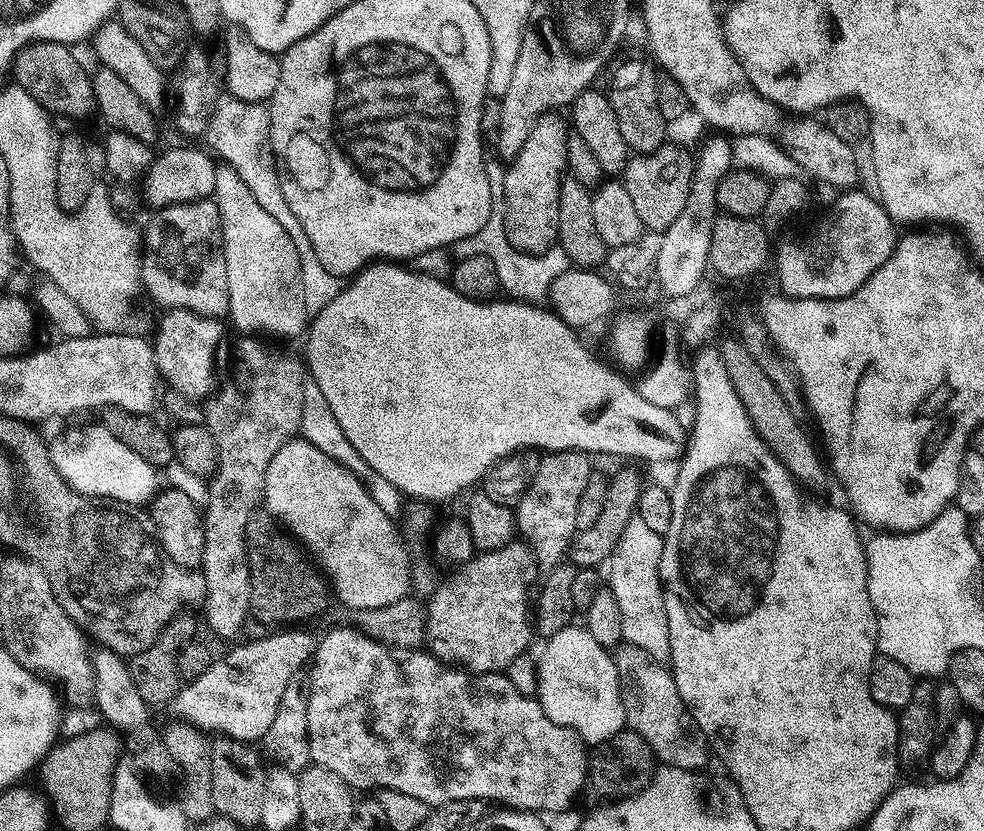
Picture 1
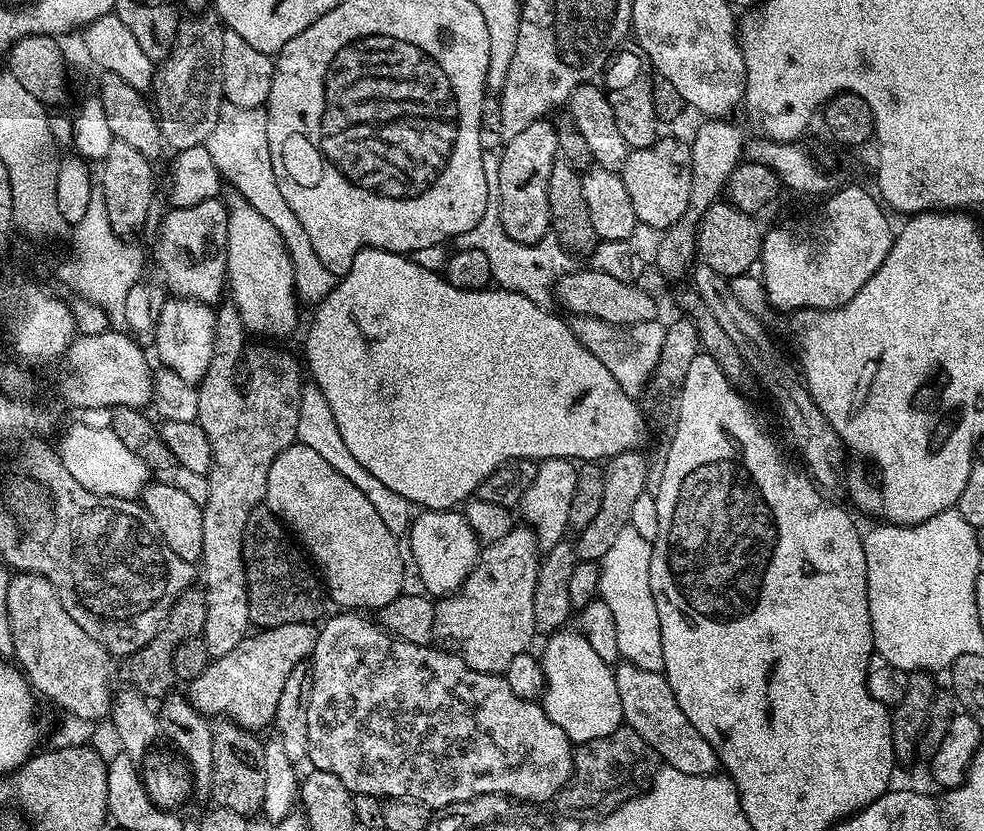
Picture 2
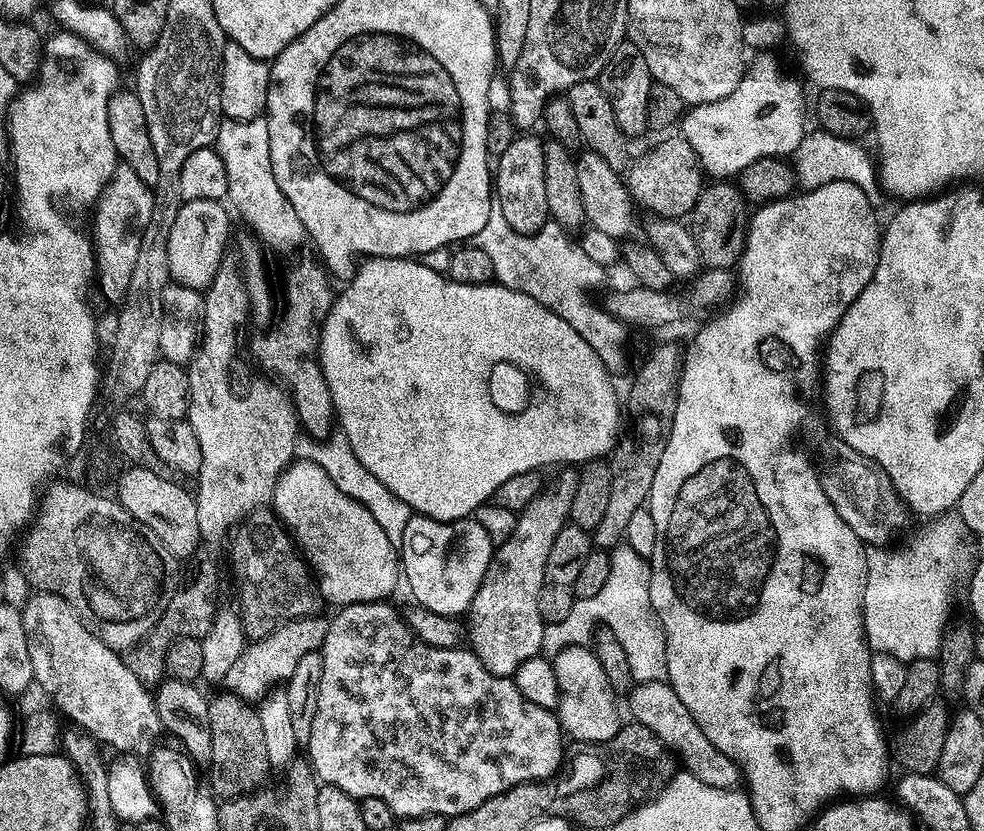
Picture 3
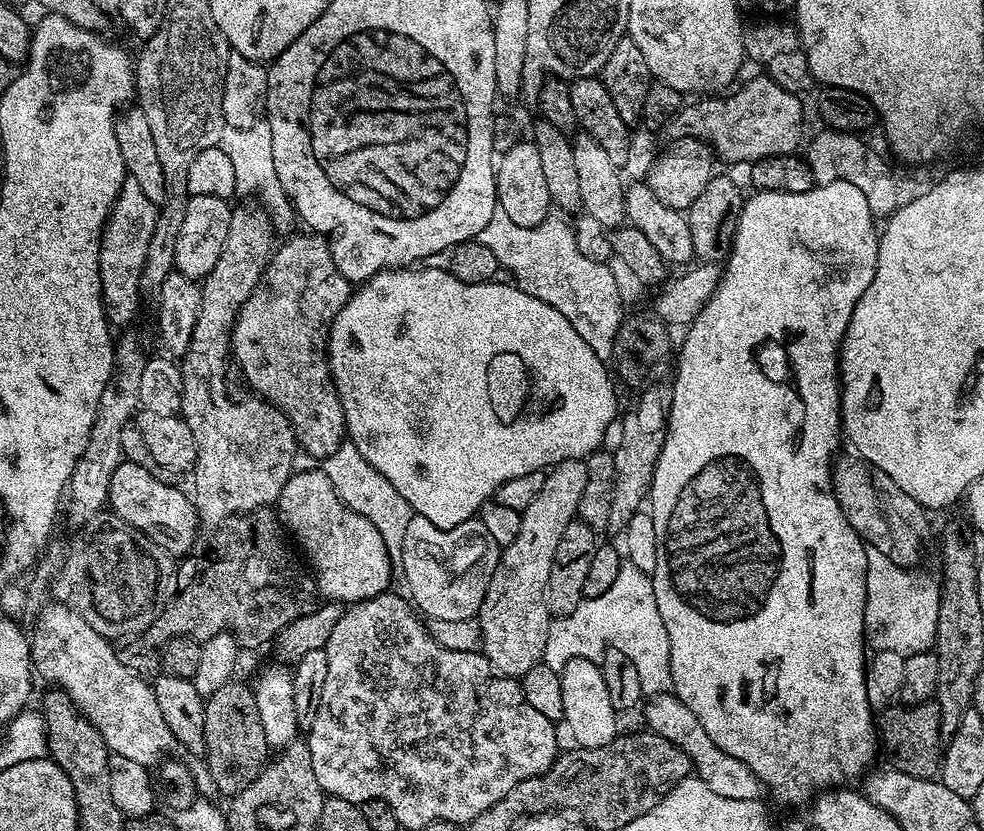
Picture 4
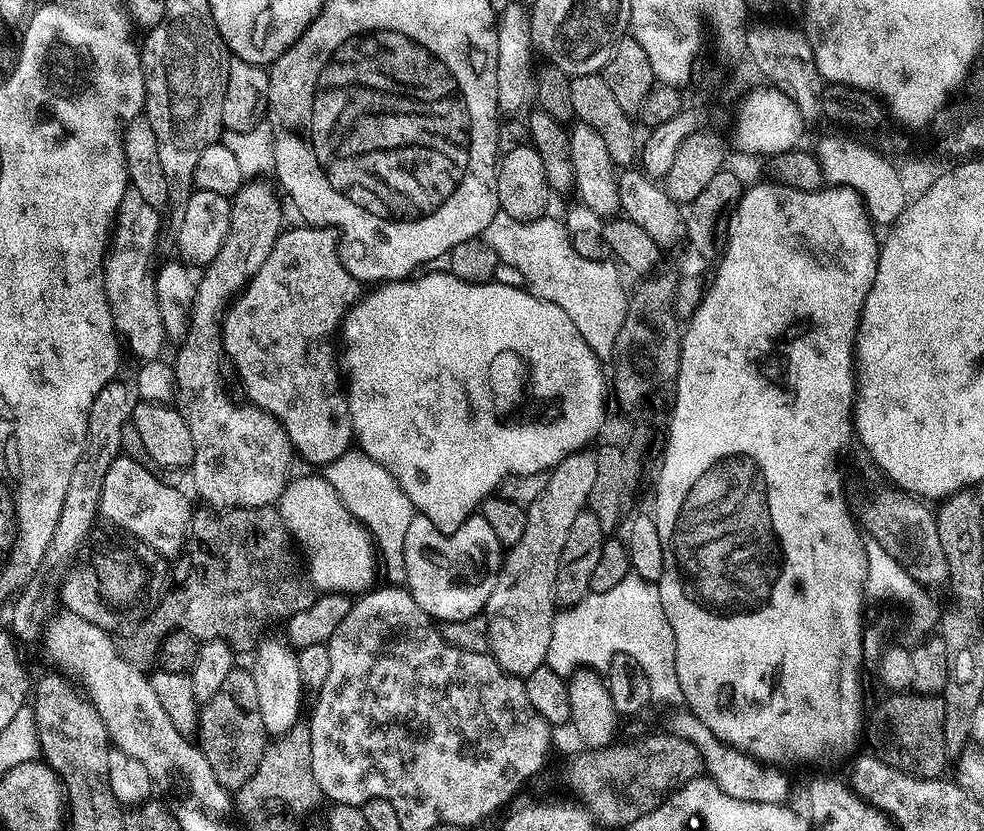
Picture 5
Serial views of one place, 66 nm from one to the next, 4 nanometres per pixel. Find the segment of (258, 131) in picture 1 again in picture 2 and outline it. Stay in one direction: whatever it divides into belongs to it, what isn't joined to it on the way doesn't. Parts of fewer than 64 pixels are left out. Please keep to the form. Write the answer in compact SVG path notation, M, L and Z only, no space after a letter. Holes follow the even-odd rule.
M224 102L218 114L216 130L210 134L206 146L210 150L210 158L214 158L214 166L218 166L221 177L224 177L227 183L229 180L233 184L234 192L258 210L259 214L262 214L271 226L278 230L293 260L293 282L296 284L296 295L305 305L308 303L309 306L315 306L332 293L338 280L330 270L326 270L326 266L322 266L318 254L314 254L314 246L310 246L310 237L306 235L306 230L302 230L302 222L298 222L294 210L290 210L286 198L282 198L282 190L278 190L278 178L274 178L274 166L270 162L270 142L266 138L267 121L268 113L264 108L247 108Z

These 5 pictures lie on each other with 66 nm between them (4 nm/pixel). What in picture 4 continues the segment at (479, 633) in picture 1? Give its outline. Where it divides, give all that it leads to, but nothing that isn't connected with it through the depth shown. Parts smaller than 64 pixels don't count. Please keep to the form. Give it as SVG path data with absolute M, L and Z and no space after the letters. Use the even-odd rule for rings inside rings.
M564 460L555 465L545 475L542 494L524 508L518 538L501 551L478 613L482 654L491 662L493 672L499 675L522 678L543 661L550 623L546 586L550 582L554 554L558 554L558 542L562 542L566 526L577 519L587 477L588 465L584 460Z

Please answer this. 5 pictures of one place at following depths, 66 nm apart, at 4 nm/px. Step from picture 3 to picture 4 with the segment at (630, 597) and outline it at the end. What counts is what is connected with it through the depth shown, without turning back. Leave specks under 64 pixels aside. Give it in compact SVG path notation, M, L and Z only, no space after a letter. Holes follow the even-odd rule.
M621 563L614 584L600 597L583 599L569 616L553 619L548 625L542 663L557 670L572 659L599 661L606 646L622 650L638 670L645 693L672 692L670 674L670 634L658 614L654 586L649 573L632 563Z

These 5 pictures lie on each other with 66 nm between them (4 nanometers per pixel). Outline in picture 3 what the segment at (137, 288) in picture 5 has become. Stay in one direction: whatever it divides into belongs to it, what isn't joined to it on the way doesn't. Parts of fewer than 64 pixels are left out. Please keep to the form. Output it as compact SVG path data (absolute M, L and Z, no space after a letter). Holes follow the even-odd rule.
M117 163L110 182L100 191L95 201L96 236L94 250L98 263L98 284L100 292L108 300L119 301L130 286L130 274L134 274L134 261L138 259L143 234L151 224L155 198L153 189L142 180L131 165Z

